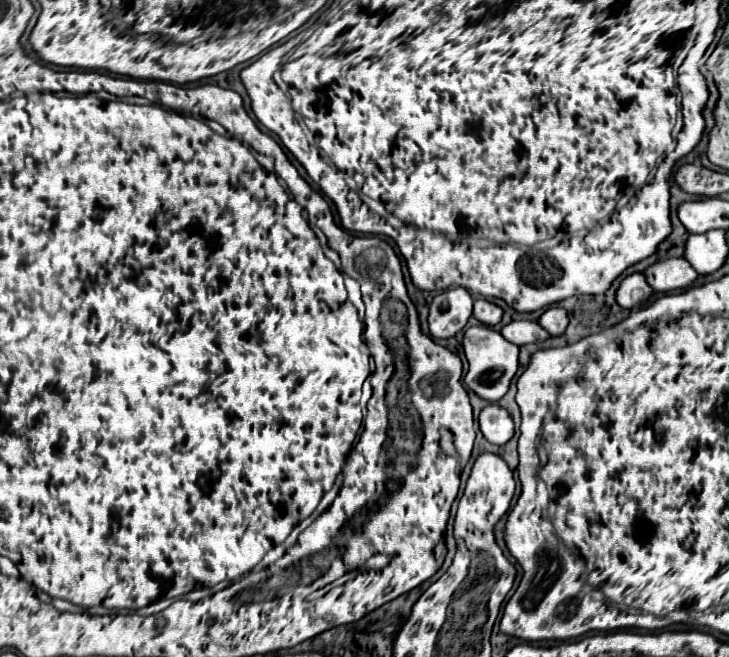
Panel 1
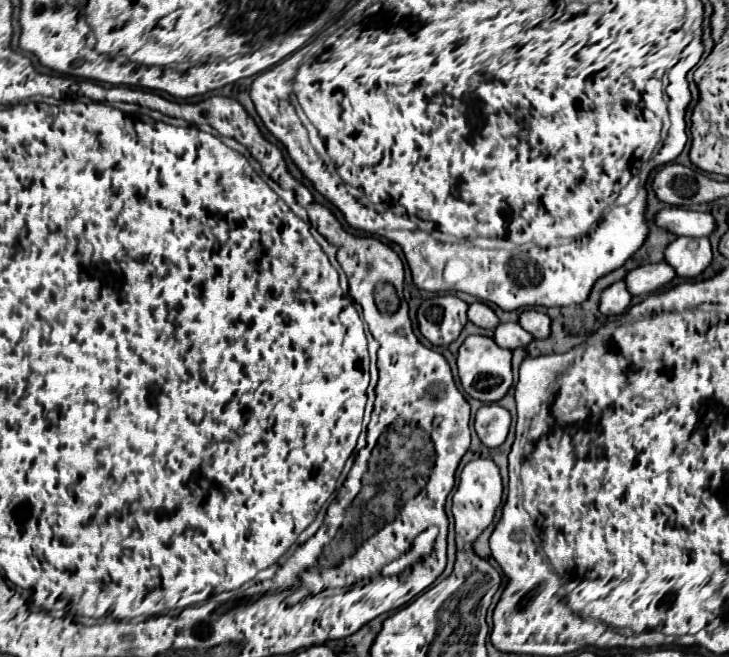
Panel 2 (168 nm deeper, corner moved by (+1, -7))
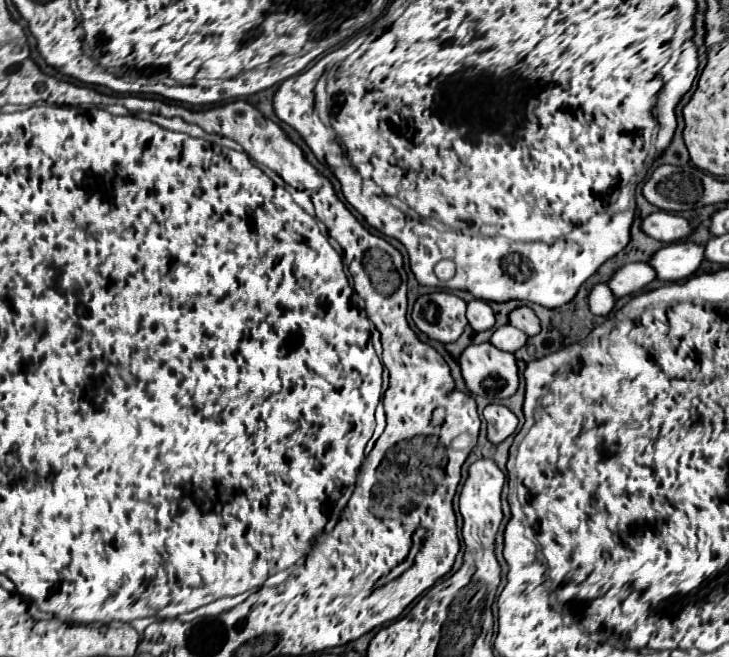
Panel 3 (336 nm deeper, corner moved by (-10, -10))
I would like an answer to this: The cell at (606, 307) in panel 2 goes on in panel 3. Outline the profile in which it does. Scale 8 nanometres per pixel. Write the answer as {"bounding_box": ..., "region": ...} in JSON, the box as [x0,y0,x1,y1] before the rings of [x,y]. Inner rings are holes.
{"bounding_box":[589,285,617,315],"region":[[[595,285],[591,295],[589,295],[589,307],[595,315],[611,315],[615,311],[615,303],[617,297],[613,295],[613,291],[607,285]]]}

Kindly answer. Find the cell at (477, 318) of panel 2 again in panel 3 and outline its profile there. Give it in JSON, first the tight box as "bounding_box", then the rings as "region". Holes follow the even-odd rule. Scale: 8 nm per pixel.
{"bounding_box":[467,299,495,331],"region":[[[479,299],[467,305],[467,319],[475,331],[487,331],[487,329],[493,329],[495,325],[493,309],[485,301],[479,301]]]}

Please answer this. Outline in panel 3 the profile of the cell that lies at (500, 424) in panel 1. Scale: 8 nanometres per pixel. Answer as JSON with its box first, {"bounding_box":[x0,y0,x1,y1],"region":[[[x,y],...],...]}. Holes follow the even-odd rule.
{"bounding_box":[483,403,519,445],"region":[[[489,403],[483,411],[483,417],[487,421],[487,439],[493,445],[503,443],[509,435],[515,433],[515,429],[519,425],[517,415],[501,403]]]}

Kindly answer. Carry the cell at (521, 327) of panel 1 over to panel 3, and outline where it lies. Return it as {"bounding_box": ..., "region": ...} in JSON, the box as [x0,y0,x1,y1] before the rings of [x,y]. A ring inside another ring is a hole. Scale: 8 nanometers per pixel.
{"bounding_box":[491,325,527,353],"region":[[[505,325],[505,327],[499,327],[495,329],[493,337],[491,337],[491,343],[495,347],[499,347],[501,351],[509,351],[509,353],[515,353],[517,349],[525,347],[527,345],[527,335],[523,335],[523,331],[519,331],[517,327],[513,325]]]}

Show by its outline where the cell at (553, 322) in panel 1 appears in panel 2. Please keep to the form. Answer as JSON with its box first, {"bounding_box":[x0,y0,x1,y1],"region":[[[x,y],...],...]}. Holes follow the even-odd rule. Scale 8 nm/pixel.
{"bounding_box":[518,310,550,338],"region":[[[524,310],[518,318],[518,324],[526,332],[532,332],[534,338],[548,338],[550,334],[550,318],[536,310]]]}

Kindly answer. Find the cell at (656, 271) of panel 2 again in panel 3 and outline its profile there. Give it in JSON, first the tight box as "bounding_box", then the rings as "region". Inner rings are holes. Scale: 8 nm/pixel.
{"bounding_box":[607,263,657,297],"region":[[[629,263],[629,265],[623,265],[607,285],[617,297],[627,297],[627,295],[639,293],[655,279],[657,279],[657,273],[647,263]]]}

